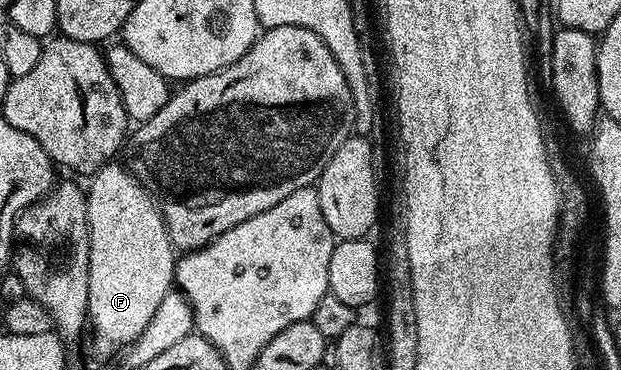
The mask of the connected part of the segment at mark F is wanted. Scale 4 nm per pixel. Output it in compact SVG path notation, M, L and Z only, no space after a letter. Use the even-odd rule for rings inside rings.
M118 161L105 163L99 171L95 171L89 180L90 191L85 192L86 196L86 220L88 221L88 237L90 238L90 268L88 269L88 305L90 306L88 315L99 327L99 332L115 341L131 341L144 331L144 327L148 325L152 317L159 308L160 303L164 300L166 294L172 291L175 286L174 269L176 266L176 248L170 241L170 233L166 228L166 218L162 215L162 208L155 196L146 192L146 187L129 171L126 167L121 167Z

